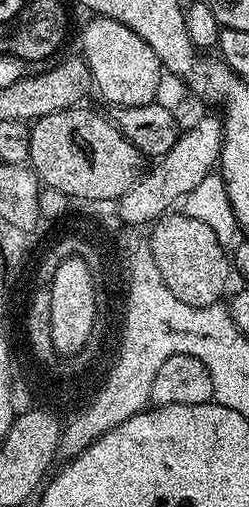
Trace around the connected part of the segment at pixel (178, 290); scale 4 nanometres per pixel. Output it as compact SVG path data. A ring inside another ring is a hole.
M166 212L156 219L151 226L153 231L147 238L151 256L155 256L155 268L159 268L167 288L171 288L171 292L183 304L216 306L226 297L229 270L231 274L230 255L202 221L195 220L184 212L173 213Z

